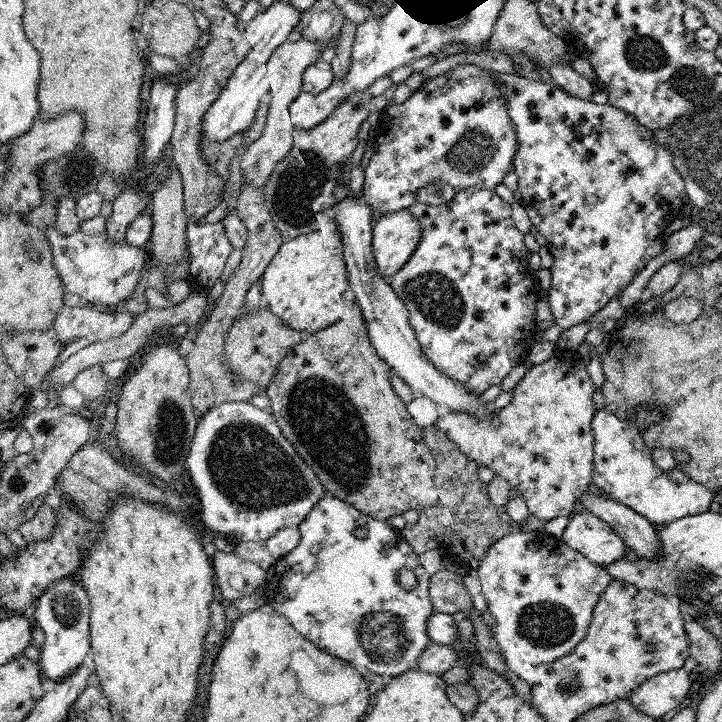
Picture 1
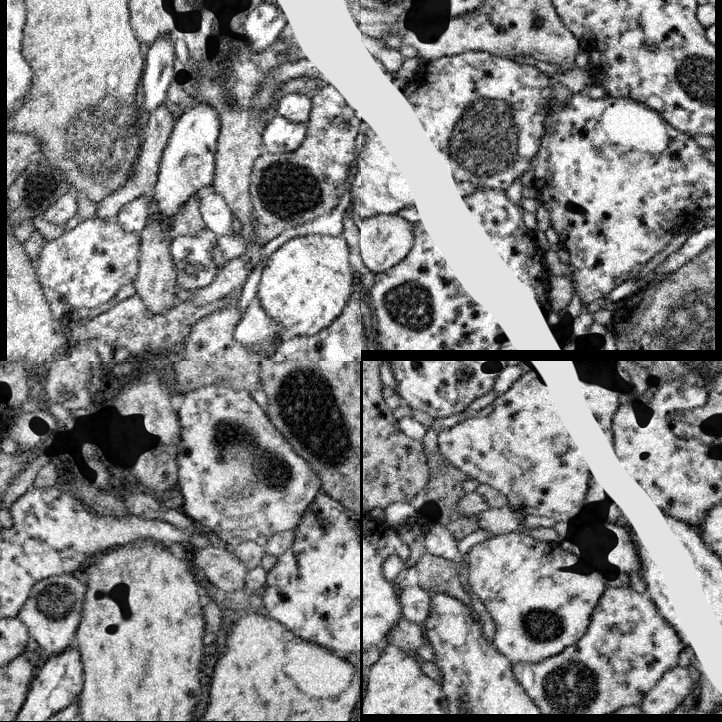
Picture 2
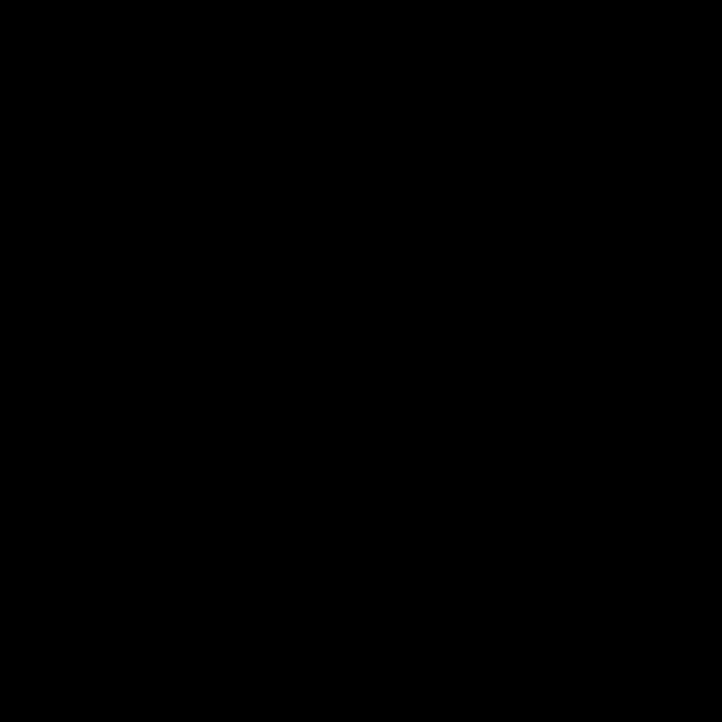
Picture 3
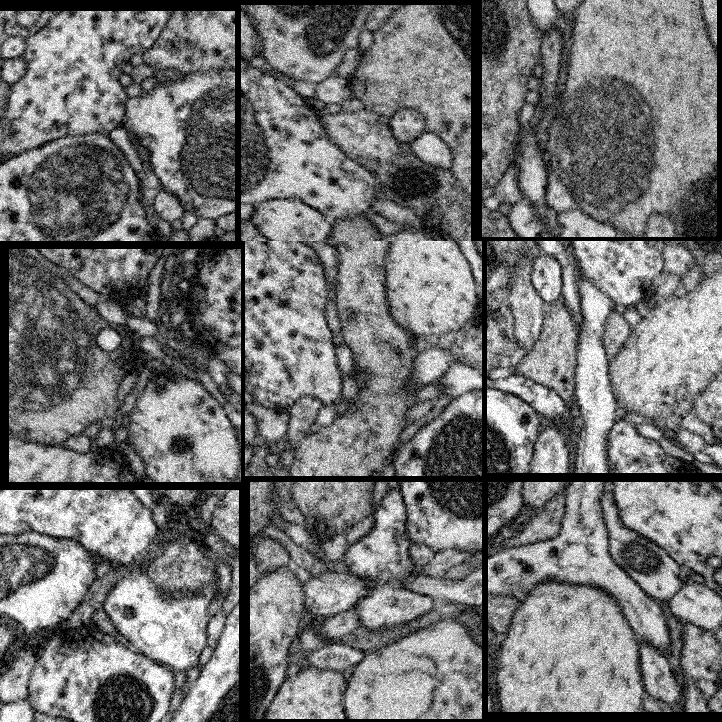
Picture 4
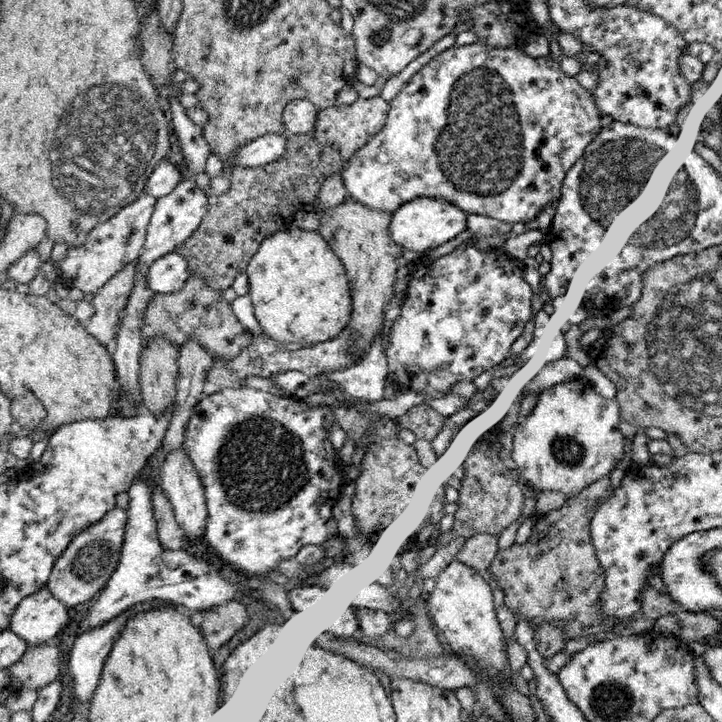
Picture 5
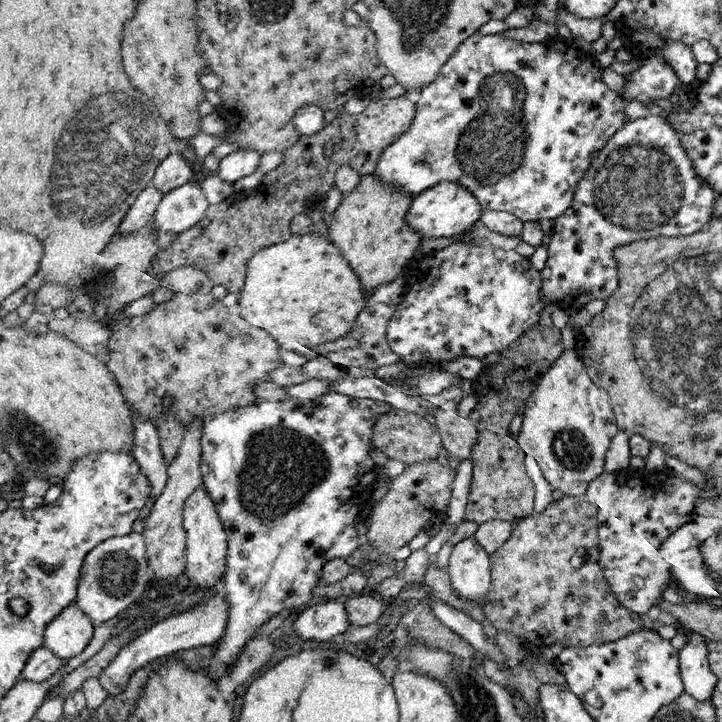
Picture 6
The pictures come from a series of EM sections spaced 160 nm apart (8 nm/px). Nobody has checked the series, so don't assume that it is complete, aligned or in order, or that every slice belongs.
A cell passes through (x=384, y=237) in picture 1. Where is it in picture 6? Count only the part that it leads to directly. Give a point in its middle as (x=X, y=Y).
(x=447, y=210)

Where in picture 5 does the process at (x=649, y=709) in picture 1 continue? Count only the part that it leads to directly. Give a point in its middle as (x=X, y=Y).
(x=720, y=663)

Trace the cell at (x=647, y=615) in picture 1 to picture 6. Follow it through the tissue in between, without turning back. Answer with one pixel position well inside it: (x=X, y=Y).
(x=621, y=686)

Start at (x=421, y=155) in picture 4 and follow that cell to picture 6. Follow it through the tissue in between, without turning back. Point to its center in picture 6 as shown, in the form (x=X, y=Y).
(x=240, y=164)

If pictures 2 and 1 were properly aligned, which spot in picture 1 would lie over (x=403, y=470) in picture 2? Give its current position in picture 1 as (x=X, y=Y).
(x=420, y=481)

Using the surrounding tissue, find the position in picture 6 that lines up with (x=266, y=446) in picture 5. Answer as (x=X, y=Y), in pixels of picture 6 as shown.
(x=272, y=449)

